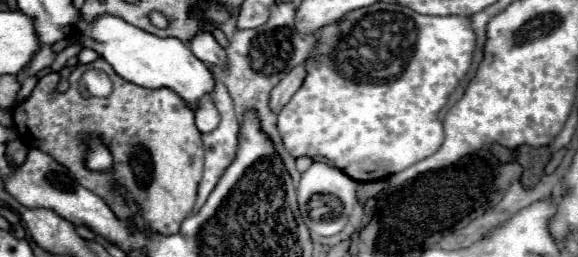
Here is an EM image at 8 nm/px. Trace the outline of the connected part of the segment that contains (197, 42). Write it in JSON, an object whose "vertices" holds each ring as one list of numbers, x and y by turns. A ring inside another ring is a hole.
{"vertices":[[202,31,196,33,190,39,190,51,204,61,206,65,218,65,218,67,226,67,226,53,224,49,216,43,216,39,212,37,210,31]]}

